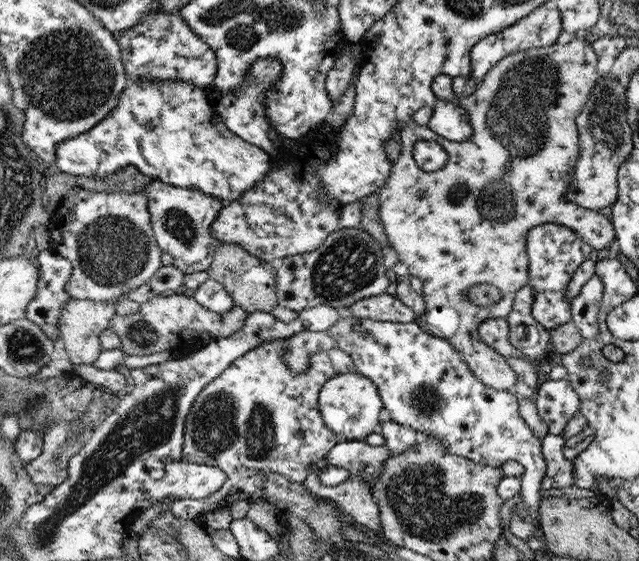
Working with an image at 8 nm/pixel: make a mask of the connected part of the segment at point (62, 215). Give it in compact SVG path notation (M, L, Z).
M76 187L68 196L55 205L55 218L50 226L51 248L69 258L75 266L67 291L74 299L92 299L98 302L120 302L123 294L147 284L162 266L162 250L158 240L154 240L148 198L142 192L102 191L92 192Z

